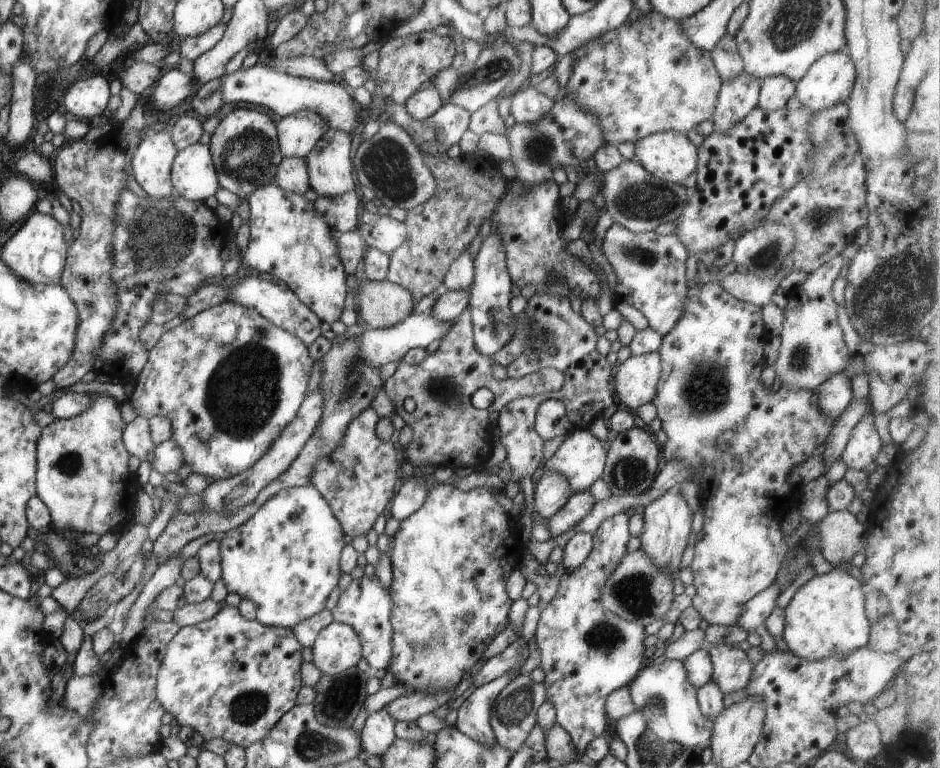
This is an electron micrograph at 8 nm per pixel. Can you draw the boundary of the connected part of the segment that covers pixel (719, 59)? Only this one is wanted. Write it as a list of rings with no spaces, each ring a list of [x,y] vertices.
[[[724,34],[710,52],[722,83],[736,78],[736,74],[743,72],[744,60],[738,52],[735,36]]]

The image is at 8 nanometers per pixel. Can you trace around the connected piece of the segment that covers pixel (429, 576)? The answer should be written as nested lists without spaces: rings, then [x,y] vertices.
[[[451,481],[447,484],[436,484],[428,492],[422,508],[414,514],[407,516],[400,521],[400,528],[392,538],[393,580],[391,582],[390,596],[392,596],[392,612],[390,624],[393,628],[392,638],[392,662],[388,664],[387,671],[390,672],[396,681],[396,685],[402,684],[408,688],[408,693],[413,692],[440,692],[448,688],[456,688],[465,674],[470,672],[470,668],[482,658],[484,650],[498,634],[503,632],[508,626],[508,613],[513,603],[508,597],[506,582],[514,570],[519,568],[525,546],[520,536],[518,520],[510,518],[495,498],[494,492],[489,487],[476,487],[468,492],[454,488]]]

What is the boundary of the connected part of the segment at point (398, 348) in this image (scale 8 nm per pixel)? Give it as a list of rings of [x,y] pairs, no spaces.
[[[430,294],[430,296],[426,296],[424,300],[426,300],[426,302],[424,302],[422,306],[428,306],[428,308],[426,308],[422,314],[416,314],[416,316],[414,316],[414,314],[408,315],[402,322],[393,324],[390,328],[366,328],[366,331],[360,335],[360,346],[358,346],[359,349],[356,356],[358,356],[364,364],[374,366],[374,368],[380,368],[380,366],[388,362],[401,361],[406,352],[412,348],[418,346],[426,348],[430,342],[434,342],[437,338],[442,339],[446,336],[448,330],[454,326],[454,322],[434,320],[434,318],[430,316],[430,308],[432,308],[432,304],[434,304],[436,298]]]

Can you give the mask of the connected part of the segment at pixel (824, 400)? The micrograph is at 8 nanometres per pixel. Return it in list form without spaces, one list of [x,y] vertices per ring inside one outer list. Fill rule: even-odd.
[[[842,370],[818,386],[818,396],[820,412],[832,420],[838,420],[853,400],[853,382]]]

